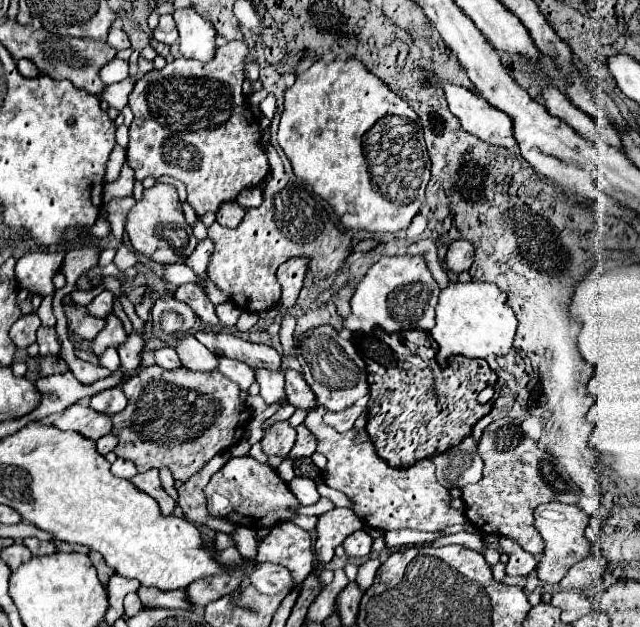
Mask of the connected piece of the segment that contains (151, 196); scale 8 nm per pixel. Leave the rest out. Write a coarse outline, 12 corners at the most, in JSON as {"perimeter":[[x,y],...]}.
{"perimeter":[[171,184],[143,190],[125,220],[135,252],[159,264],[197,246]]}

